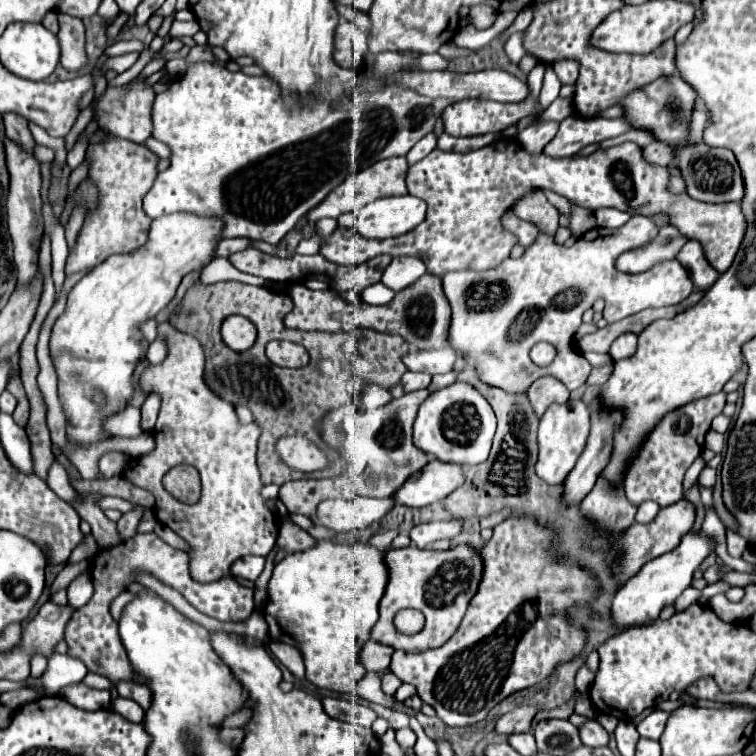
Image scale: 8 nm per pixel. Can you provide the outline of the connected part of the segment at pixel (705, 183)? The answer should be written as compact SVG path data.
M680 144L676 156L678 156L676 164L682 170L682 176L686 180L686 192L690 198L700 202L740 202L744 198L742 172L730 150L708 148L706 144L686 148L684 144Z

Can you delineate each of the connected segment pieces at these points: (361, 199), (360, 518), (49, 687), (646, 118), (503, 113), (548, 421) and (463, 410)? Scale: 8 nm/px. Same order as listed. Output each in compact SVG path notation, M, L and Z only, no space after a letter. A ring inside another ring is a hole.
M388 158L388 160L380 160L372 166L368 166L366 170L360 170L356 174L352 174L350 178L344 180L344 184L340 184L338 188L334 188L324 202L320 202L320 206L312 208L312 212L308 212L308 216L304 216L300 220L300 224L316 224L322 218L340 218L346 212L356 212L360 208L364 208L368 202L374 202L378 198L386 198L386 196L404 196L406 194L406 170L408 170L408 162L406 158Z
M356 496L354 500L324 500L318 504L316 520L312 520L316 526L328 526L334 532L352 532L368 528L372 522L378 522L384 518L396 502L392 498L366 498Z
M52 652L48 656L46 672L40 676L40 680L42 680L42 686L44 686L46 694L56 696L56 694L60 694L62 688L82 682L82 678L86 674L88 674L88 668L78 658L74 658L70 654Z
M674 74L674 76L660 76L652 84L636 92L630 92L628 98L622 100L622 106L626 106L626 116L632 120L636 128L652 128L660 140L684 142L694 100L696 100L694 88L688 82L684 82L682 76Z
M536 64L532 68L532 72L528 74L530 96L518 104L502 104L502 102L486 102L486 100L462 100L462 102L448 106L442 114L444 132L454 136L454 138L472 138L472 136L482 136L482 134L496 134L496 132L502 132L502 130L514 126L520 118L536 112L536 100L538 100L542 82L544 82L544 72L546 72L544 64Z
M568 400L566 404L552 404L540 418L538 438L540 438L540 456L536 462L536 474L548 484L560 486L568 472L576 466L580 454L586 448L590 434L590 410L582 400Z
M454 382L442 390L432 392L420 406L414 422L416 446L430 456L462 466L480 464L488 458L496 434L496 416L484 396L466 382Z

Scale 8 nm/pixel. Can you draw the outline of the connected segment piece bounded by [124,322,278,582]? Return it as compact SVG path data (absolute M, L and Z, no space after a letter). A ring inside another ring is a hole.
M168 322L160 324L160 334L168 340L168 356L158 366L148 366L142 374L142 388L154 390L162 396L162 408L156 422L156 450L148 456L142 456L138 460L132 460L128 470L124 470L124 476L138 484L140 488L146 488L156 498L156 518L164 526L172 528L178 536L182 536L190 546L190 574L198 582L216 582L230 574L230 566L248 554L256 556L268 556L270 550L276 544L278 538L278 526L274 512L266 506L266 498L262 496L262 480L260 470L256 466L256 452L258 452L258 438L262 434L262 428L258 422L252 424L240 424L236 410L230 402L214 394L208 384L204 382L204 348L200 342L176 330ZM178 464L190 464L200 472L202 478L202 496L196 504L184 504L176 498L172 498L170 492L162 486L164 474L178 466Z

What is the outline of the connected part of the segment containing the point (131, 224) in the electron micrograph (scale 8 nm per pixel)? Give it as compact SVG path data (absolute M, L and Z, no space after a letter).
M104 128L100 130L104 134L104 140L90 144L86 150L86 160L90 162L88 178L98 188L98 200L94 212L86 216L76 244L66 258L66 276L86 272L112 254L132 252L148 242L152 220L142 210L142 198L154 184L158 156L146 150L142 144L118 138Z

